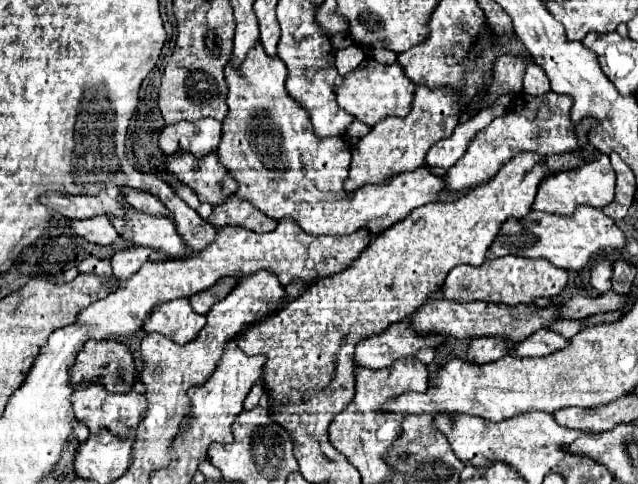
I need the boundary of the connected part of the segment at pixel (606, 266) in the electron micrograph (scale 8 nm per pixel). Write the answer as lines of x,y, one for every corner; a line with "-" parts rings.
596,258
596,264
592,266
592,272
590,272
590,284
600,292
608,292
610,290
610,278
612,278
612,268
614,268
614,262
608,260
608,258

